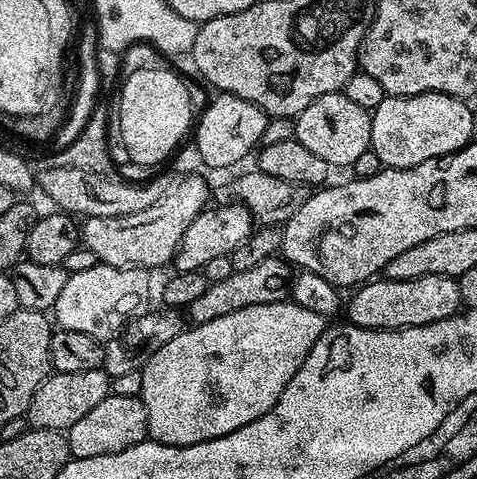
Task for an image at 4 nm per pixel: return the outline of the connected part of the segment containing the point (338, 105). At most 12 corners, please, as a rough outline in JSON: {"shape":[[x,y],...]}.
{"shape":[[341,91],[294,118],[294,140],[329,167],[372,148],[371,112]]}

